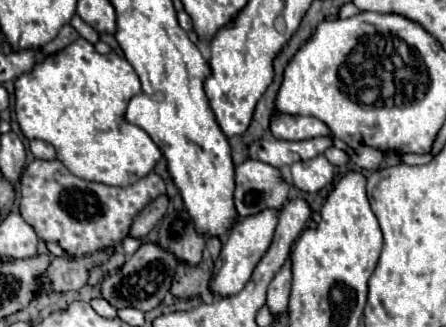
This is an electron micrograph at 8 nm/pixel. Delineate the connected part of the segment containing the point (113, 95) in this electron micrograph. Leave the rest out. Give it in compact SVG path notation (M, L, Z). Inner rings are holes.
M78 37L72 45L44 57L30 73L22 73L16 79L16 117L28 139L40 139L54 145L58 161L62 161L72 175L106 185L132 185L146 177L162 157L160 147L144 129L124 123L124 107L140 91L140 79L124 57L116 53L100 55L92 43Z

